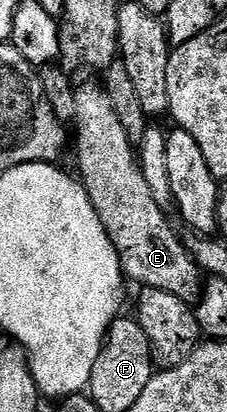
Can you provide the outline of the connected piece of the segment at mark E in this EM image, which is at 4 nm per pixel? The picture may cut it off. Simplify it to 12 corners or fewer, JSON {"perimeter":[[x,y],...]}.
{"perimeter":[[75,87],[78,172],[127,281],[197,305],[204,273],[105,87]]}

